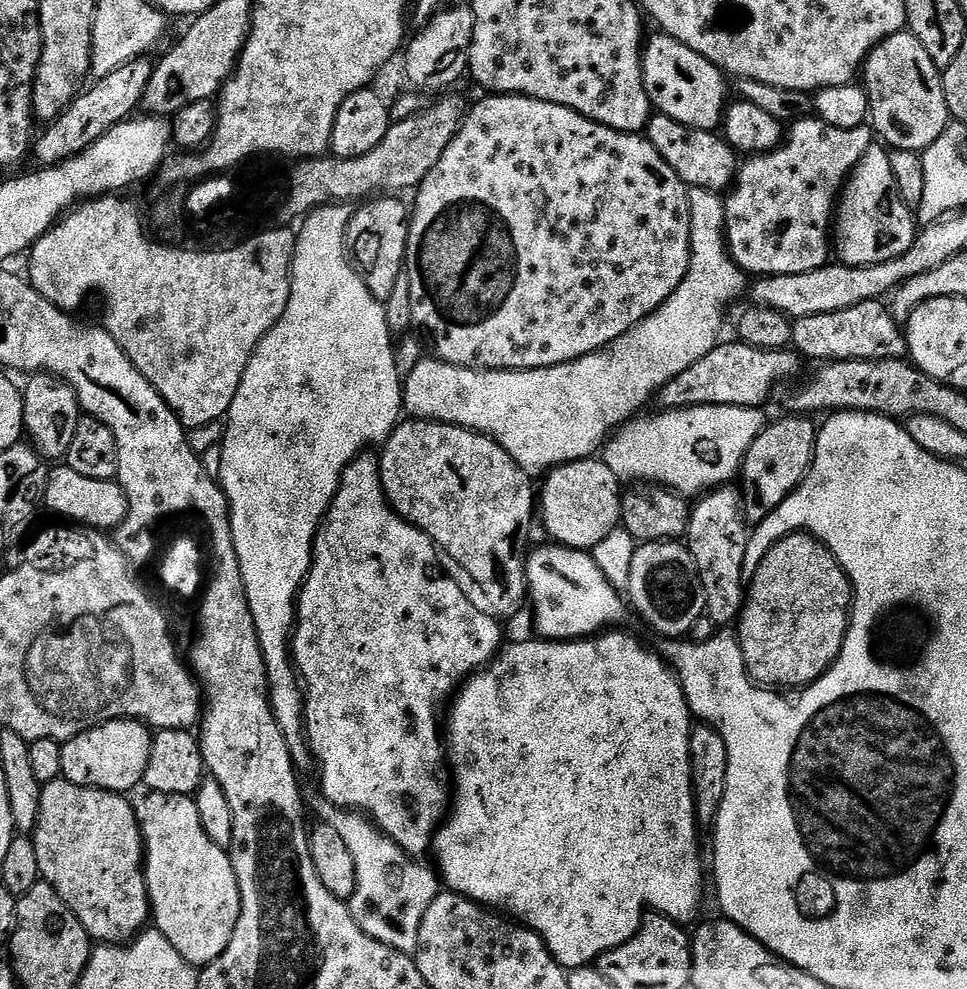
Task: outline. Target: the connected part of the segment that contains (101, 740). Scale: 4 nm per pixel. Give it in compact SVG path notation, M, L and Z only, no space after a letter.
M111 720L96 728L78 734L62 744L63 779L81 784L84 788L101 788L104 792L131 793L131 788L140 788L146 774L146 762L150 762L153 733L138 720Z

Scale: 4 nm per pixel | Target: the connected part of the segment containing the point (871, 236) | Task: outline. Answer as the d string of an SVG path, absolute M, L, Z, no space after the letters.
M873 142L862 154L856 169L848 177L834 212L834 252L839 263L850 267L866 267L871 264L886 263L906 254L916 240L918 220L913 209L900 197L898 186L894 182L894 170L890 170L890 152L883 143Z

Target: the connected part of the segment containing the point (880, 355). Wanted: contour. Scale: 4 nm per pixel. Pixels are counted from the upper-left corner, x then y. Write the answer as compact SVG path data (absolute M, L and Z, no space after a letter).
M883 299L867 300L858 306L850 306L846 310L834 310L826 314L801 316L791 325L791 347L801 357L809 356L816 362L833 360L903 360L908 356L908 338L902 324L895 319L889 305Z

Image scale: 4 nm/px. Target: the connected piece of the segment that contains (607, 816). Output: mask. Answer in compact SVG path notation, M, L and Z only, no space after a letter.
M608 630L595 638L535 638L512 644L509 648L507 645L491 664L464 681L451 701L452 717L446 720L446 756L454 777L454 803L434 841L434 853L440 859L439 875L451 891L497 913L507 914L525 928L538 933L553 958L566 970L589 967L599 961L603 952L625 944L640 929L644 907L684 922L687 916L695 914L700 904L700 891L704 888L690 762L694 717L688 708L680 679L663 655L659 651L651 652L642 641L620 631L624 630Z

